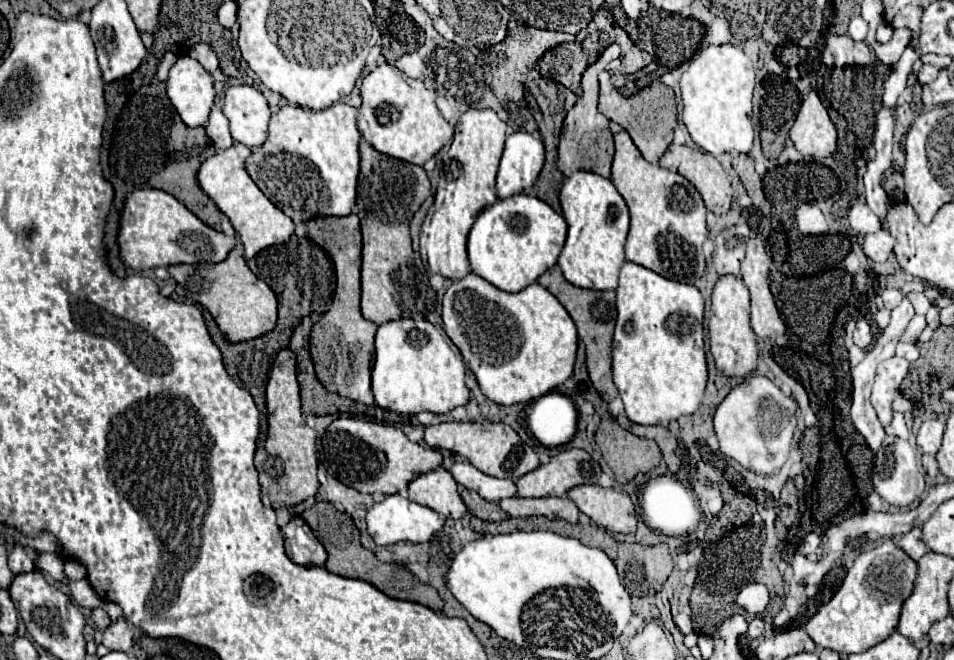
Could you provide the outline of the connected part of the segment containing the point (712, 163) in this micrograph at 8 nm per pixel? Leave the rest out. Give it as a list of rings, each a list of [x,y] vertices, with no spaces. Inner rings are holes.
[[[671,145],[665,155],[659,159],[659,165],[665,169],[673,169],[679,175],[683,175],[685,179],[689,179],[689,183],[693,183],[693,187],[701,193],[705,205],[709,211],[713,211],[715,215],[723,215],[729,211],[731,205],[731,197],[733,197],[733,189],[731,189],[731,181],[729,175],[723,171],[721,163],[709,155],[707,151],[699,151],[699,149],[691,149],[687,145]]]

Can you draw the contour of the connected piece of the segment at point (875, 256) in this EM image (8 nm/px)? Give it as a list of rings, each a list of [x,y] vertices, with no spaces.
[[[877,231],[871,235],[865,235],[865,243],[863,243],[863,251],[869,259],[873,259],[875,263],[883,263],[887,261],[887,257],[893,253],[895,247],[895,239],[891,237],[891,233],[887,231]]]

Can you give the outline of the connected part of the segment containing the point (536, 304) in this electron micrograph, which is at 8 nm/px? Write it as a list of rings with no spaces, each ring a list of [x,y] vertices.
[[[469,273],[463,279],[453,281],[443,295],[443,329],[449,339],[459,347],[465,363],[475,373],[477,383],[487,399],[499,405],[527,403],[555,387],[563,385],[573,375],[573,363],[577,355],[577,329],[565,307],[539,283],[525,287],[519,293],[507,293],[483,277]]]

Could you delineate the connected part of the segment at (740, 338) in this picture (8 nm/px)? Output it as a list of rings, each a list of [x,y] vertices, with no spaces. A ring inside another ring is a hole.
[[[723,275],[713,287],[709,341],[715,365],[727,377],[745,377],[757,367],[757,335],[749,323],[749,289],[737,275]]]

